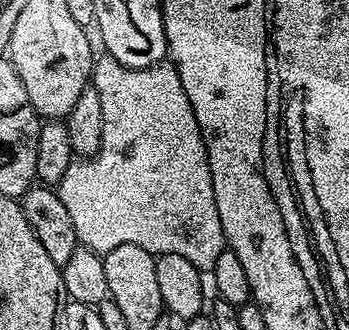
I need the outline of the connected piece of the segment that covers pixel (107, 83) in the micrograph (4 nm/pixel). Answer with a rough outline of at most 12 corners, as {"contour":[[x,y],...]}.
{"contour":[[105,53],[101,149],[57,184],[75,238],[200,272],[225,250],[170,65]]}

